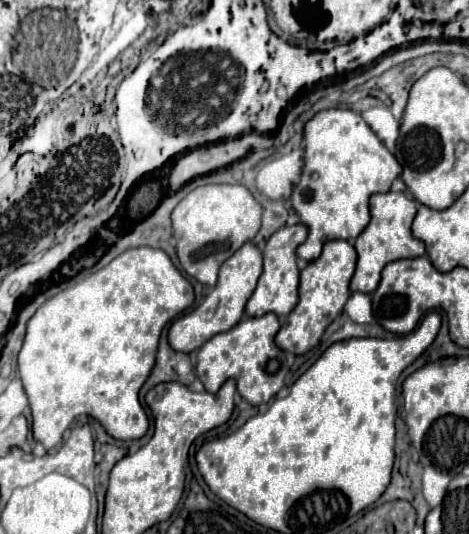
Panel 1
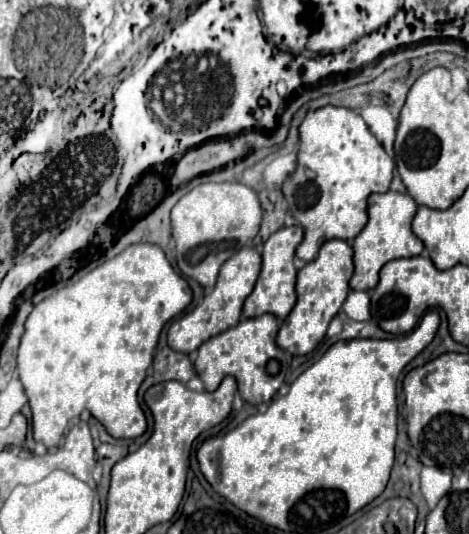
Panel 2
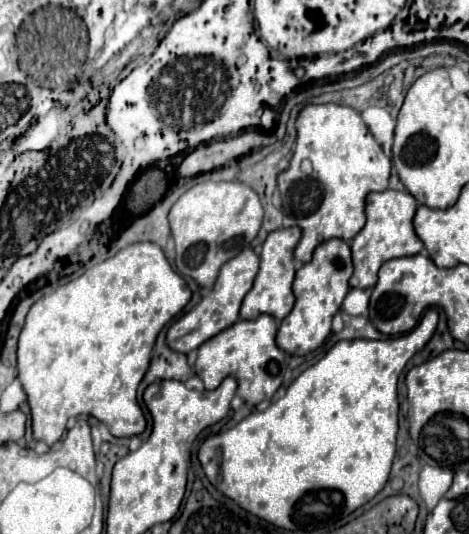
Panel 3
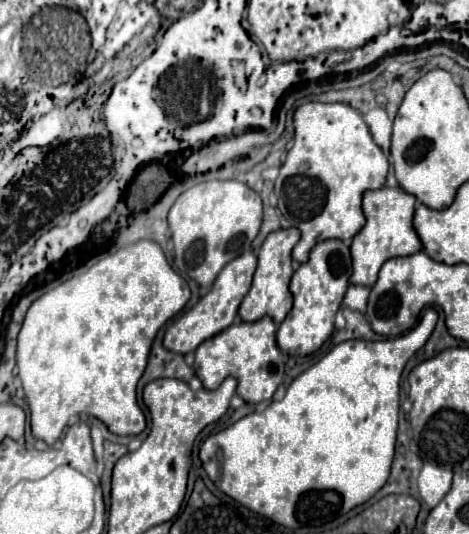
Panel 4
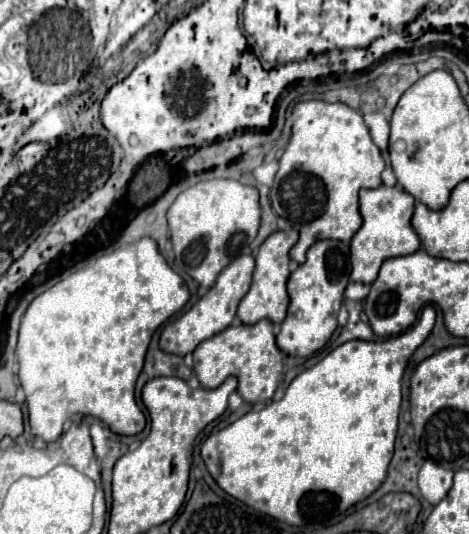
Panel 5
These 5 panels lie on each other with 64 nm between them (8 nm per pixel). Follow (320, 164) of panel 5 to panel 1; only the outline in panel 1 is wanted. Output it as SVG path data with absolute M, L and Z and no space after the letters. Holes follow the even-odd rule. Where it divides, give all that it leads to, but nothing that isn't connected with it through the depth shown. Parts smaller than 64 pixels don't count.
M328 108L314 114L304 126L304 166L300 182L292 188L292 210L300 216L300 222L308 226L308 238L298 246L296 254L302 260L316 260L322 246L330 240L354 240L370 222L368 198L376 192L388 192L394 178L400 174L398 160L384 148L378 136L368 128L362 116L348 108Z

